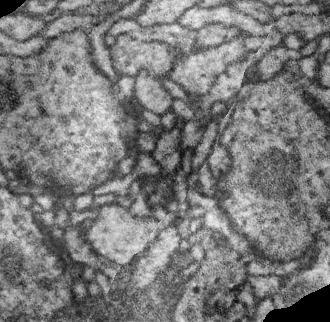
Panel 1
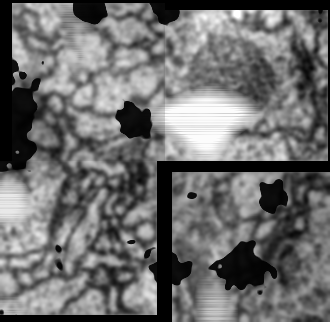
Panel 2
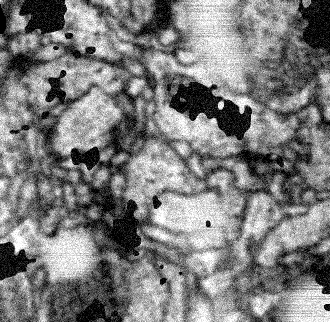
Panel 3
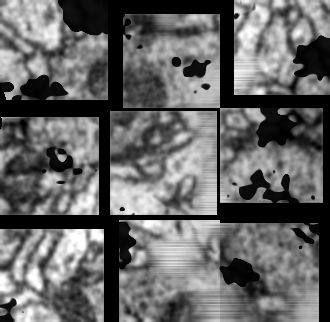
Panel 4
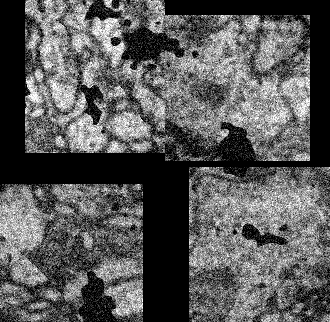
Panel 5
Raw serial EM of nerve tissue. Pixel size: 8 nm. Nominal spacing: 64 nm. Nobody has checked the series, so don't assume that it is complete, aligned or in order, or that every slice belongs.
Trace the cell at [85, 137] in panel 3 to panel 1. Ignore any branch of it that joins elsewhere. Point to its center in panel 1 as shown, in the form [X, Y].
[117, 235]

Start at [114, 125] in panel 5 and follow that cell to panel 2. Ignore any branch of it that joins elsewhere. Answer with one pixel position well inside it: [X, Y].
[63, 80]

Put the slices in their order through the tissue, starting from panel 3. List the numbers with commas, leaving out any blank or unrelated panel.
3, 2, 4, 1, 5

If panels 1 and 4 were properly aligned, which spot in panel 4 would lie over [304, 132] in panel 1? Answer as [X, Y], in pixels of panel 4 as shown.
[157, 59]

